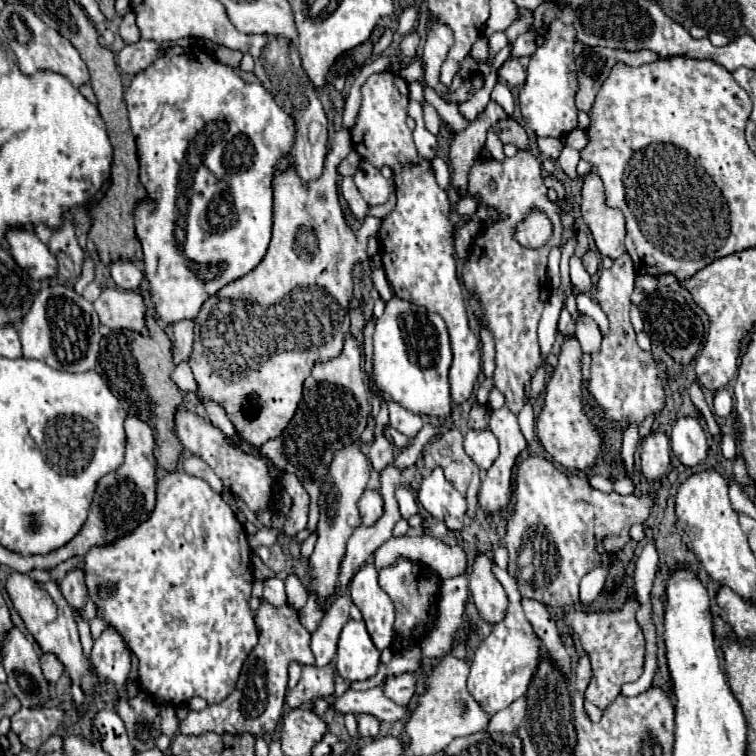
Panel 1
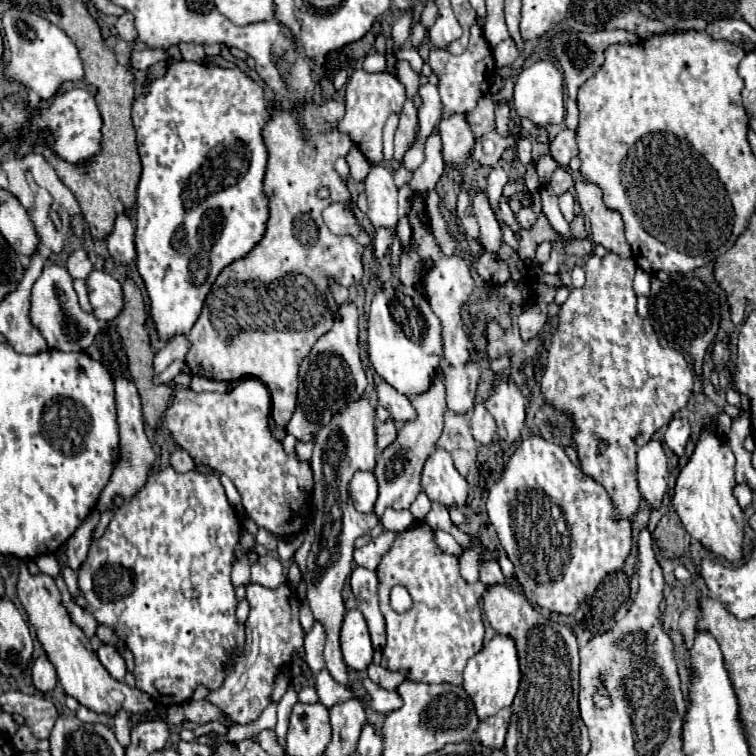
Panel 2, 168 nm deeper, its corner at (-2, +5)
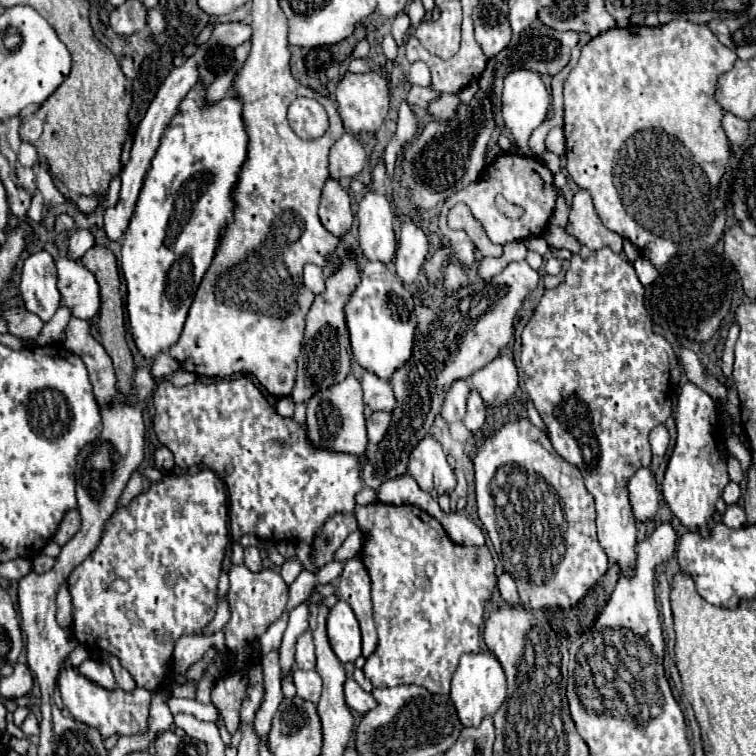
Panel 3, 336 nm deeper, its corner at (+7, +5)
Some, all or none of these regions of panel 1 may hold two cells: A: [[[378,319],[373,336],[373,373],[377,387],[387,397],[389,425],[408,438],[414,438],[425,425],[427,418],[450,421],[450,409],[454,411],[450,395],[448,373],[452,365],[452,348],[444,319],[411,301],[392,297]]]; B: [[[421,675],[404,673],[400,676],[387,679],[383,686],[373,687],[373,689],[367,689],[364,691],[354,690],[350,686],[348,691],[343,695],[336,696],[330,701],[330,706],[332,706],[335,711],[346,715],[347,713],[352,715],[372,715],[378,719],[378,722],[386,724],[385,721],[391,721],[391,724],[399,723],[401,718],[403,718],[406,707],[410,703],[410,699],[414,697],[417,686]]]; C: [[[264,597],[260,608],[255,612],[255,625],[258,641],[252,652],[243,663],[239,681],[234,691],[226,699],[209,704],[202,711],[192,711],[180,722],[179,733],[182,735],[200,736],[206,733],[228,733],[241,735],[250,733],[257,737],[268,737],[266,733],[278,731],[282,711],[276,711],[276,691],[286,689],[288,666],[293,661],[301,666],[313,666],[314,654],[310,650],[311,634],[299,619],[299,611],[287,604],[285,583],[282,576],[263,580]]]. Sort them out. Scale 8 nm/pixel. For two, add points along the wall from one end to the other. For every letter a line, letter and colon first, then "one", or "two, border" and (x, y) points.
A: two, border (387, 399), (395, 400), (405, 408), (420, 414), (425, 419)
B: two, border (382, 686), (382, 692), (386, 697), (405, 708)
C: two, border (263, 598), (276, 606), (286, 604)

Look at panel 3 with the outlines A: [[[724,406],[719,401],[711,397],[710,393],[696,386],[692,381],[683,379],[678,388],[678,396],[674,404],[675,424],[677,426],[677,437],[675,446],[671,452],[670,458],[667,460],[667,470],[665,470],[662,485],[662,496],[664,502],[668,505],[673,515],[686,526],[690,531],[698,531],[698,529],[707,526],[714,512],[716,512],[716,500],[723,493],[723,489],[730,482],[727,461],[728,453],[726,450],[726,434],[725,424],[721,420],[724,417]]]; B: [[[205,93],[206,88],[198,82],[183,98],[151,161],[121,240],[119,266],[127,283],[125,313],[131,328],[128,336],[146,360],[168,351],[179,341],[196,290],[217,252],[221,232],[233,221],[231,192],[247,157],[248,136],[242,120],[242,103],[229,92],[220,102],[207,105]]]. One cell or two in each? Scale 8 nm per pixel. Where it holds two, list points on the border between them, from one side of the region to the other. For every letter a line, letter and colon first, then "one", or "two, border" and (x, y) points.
A: one
B: one

